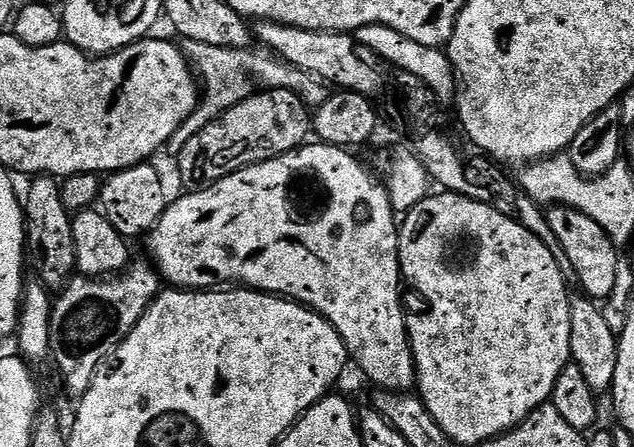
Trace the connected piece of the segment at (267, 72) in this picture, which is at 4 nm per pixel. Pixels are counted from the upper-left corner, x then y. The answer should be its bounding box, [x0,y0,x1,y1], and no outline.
[165,38,332,158]

